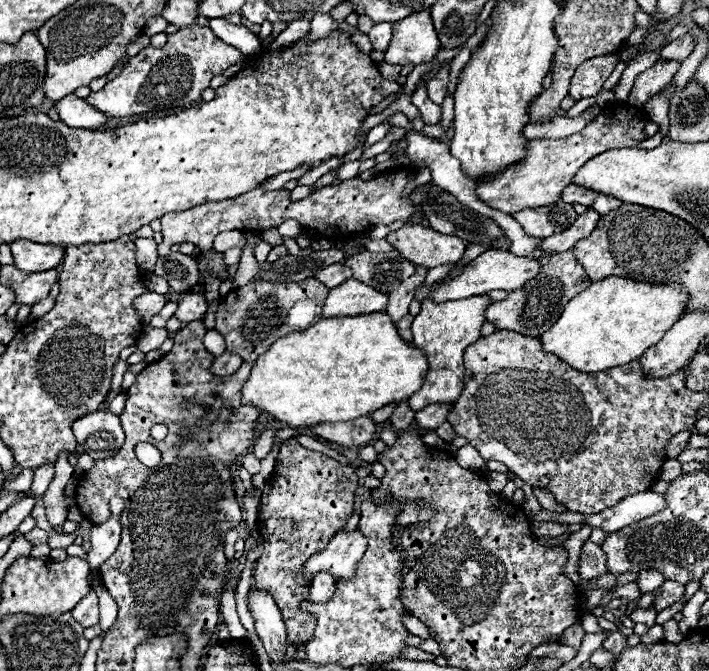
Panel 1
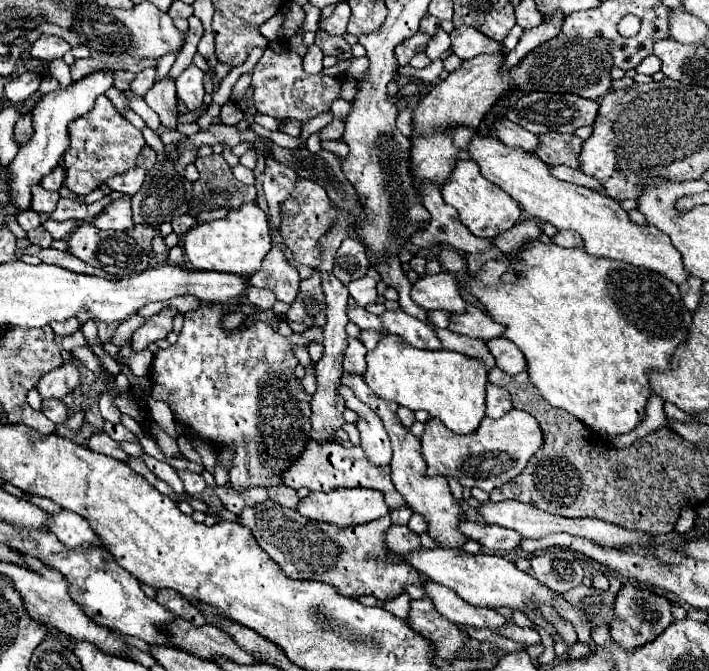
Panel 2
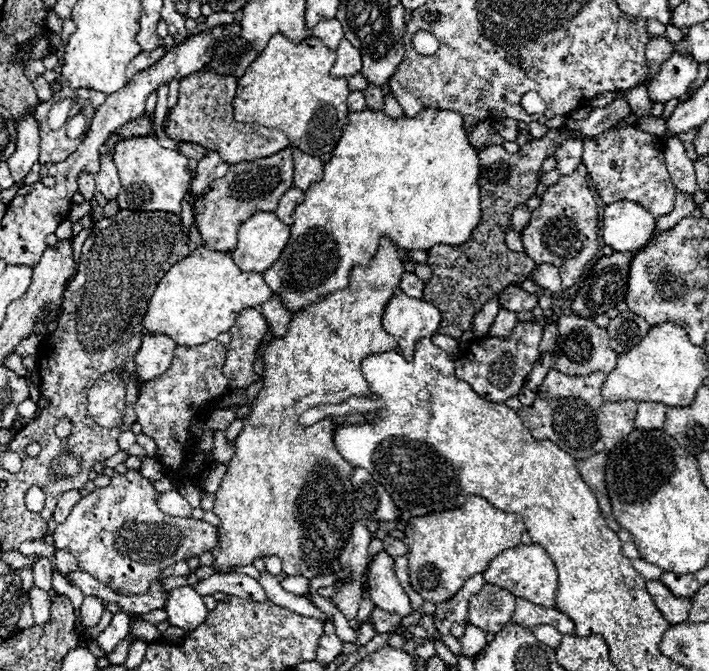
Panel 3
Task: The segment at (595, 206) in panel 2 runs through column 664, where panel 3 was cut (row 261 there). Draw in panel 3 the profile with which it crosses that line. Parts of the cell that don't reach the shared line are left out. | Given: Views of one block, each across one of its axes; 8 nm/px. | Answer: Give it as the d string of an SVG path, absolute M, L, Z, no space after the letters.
M256 212L240 226L238 246L234 252L230 252L230 256L244 272L248 272L248 270L250 272L266 272L278 260L278 256L286 248L288 240L290 240L290 226L288 224L280 222L274 212Z

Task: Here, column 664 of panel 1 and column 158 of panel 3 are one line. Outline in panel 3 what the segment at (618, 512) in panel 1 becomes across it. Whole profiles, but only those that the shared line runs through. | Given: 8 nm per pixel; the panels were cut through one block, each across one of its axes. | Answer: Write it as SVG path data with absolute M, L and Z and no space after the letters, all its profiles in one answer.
M176 488L160 494L158 506L162 508L162 512L166 512L170 516L178 516L178 518L190 518L192 516L192 506L178 494Z

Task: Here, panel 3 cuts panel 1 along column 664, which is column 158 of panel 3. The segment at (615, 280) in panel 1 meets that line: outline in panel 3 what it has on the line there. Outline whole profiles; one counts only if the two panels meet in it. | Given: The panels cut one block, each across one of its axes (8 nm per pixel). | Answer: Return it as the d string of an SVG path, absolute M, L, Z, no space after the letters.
M200 246L174 264L174 268L170 268L160 280L150 298L144 328L146 334L166 332L174 336L178 346L200 346L218 338L218 334L228 332L240 310L258 308L270 298L272 290L262 274L244 272L234 264L230 254Z

